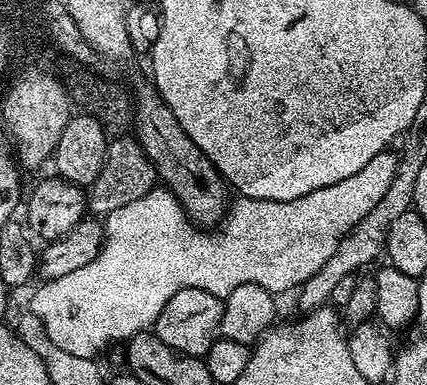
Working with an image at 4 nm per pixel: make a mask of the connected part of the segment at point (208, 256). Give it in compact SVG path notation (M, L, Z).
M386 149L380 151L375 157L371 157L371 161L367 161L367 165L363 165L363 169L359 169L359 173L355 173L355 177L347 177L347 181L339 181L335 185L327 185L327 189L315 189L315 193L307 193L307 197L299 197L295 201L263 201L262 199L246 199L237 197L229 204L228 212L223 222L216 229L202 229L194 225L189 216L181 207L181 202L170 193L164 186L154 186L153 190L147 192L143 197L139 197L139 201L131 201L131 205L123 205L123 209L115 209L109 215L104 216L103 223L107 228L107 238L101 247L101 251L95 257L95 261L91 261L87 265L83 265L83 269L75 269L75 273L67 273L67 277L59 277L58 279L44 280L40 285L41 288L34 293L29 299L28 310L43 321L43 326L47 331L47 335L51 337L51 341L55 345L59 345L64 352L73 353L76 357L92 359L99 356L101 350L108 343L113 343L116 339L127 341L135 333L147 331L152 328L153 322L159 317L159 313L163 313L163 305L167 305L167 301L171 301L171 297L175 297L175 293L179 293L179 289L207 289L207 293L215 293L222 297L231 293L231 289L239 289L239 285L247 285L254 283L263 289L274 293L280 291L289 291L297 289L309 277L312 277L327 264L327 259L335 253L336 246L339 245L340 239L358 225L363 217L371 209L378 205L383 195L387 193L387 189L391 186L391 181L395 180L398 156L392 155L392 150Z

